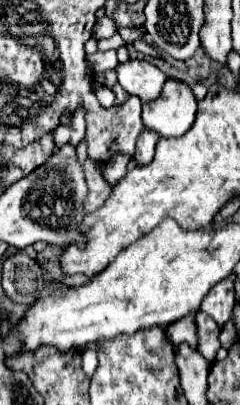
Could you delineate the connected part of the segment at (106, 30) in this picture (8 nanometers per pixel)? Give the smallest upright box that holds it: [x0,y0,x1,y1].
[92,16,117,39]

